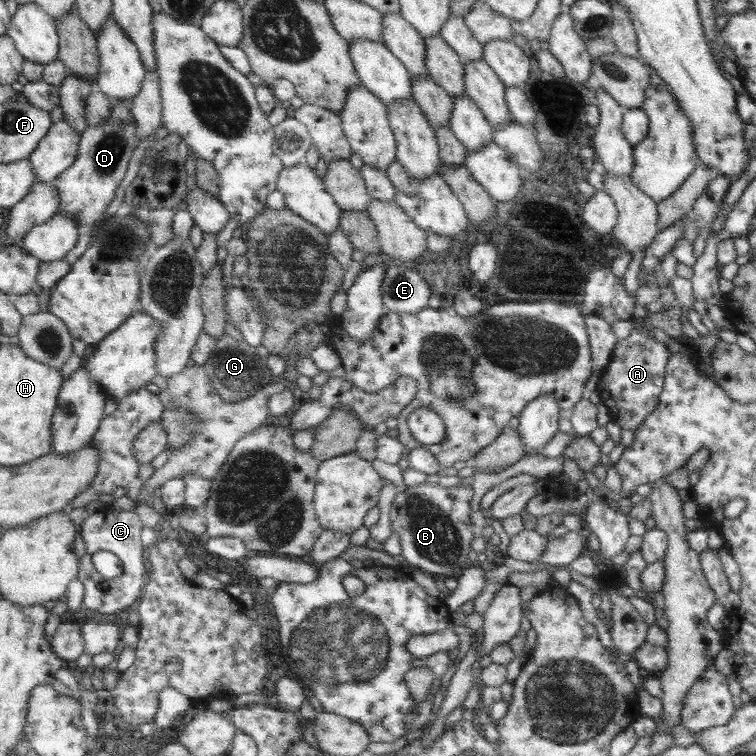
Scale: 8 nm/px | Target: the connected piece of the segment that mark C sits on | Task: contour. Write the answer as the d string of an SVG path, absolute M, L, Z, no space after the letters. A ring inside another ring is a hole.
M115 509L109 512L96 511L88 515L79 526L80 534L85 539L87 552L85 559L81 561L81 570L78 578L85 585L84 605L101 613L103 617L112 617L116 612L124 610L131 604L136 604L137 598L142 596L146 586L149 567L146 558L146 548L141 542L141 530L143 522L133 511L118 511ZM109 551L119 556L124 564L124 571L117 578L105 578L99 574L94 562L90 559L96 552Z

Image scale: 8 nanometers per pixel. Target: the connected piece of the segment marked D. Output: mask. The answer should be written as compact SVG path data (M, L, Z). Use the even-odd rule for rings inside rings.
M114 100L112 113L101 124L88 125L81 138L79 158L71 169L55 180L53 186L59 192L60 210L69 212L84 231L95 227L115 200L117 188L121 186L135 148L139 146L138 122L132 115L129 102Z

